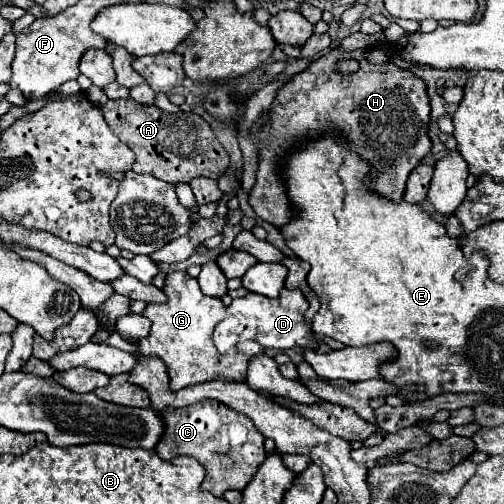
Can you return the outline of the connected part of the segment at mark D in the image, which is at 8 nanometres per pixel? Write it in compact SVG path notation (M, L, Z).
M282 289L278 299L268 299L258 293L248 293L246 297L234 299L226 309L226 317L214 329L214 345L220 353L228 353L240 341L258 341L264 349L292 349L304 347L317 349L319 343L312 336L310 325L304 323L304 311L308 303L298 289Z

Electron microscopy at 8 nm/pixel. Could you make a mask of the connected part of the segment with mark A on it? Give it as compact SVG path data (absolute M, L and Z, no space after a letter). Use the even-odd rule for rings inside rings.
M134 99L108 101L102 105L108 127L134 151L136 173L150 173L168 183L188 183L194 177L218 179L230 163L222 143L214 137L212 127L196 113L164 113L156 105L140 105Z

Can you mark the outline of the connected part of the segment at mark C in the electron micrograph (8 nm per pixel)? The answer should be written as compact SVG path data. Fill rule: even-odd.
M202 401L182 409L166 409L162 411L162 419L166 429L154 451L164 461L176 459L180 455L198 459L206 469L202 491L208 491L214 497L222 497L228 489L242 491L242 487L246 487L248 479L254 475L258 465L266 459L262 433L252 425L248 417L232 409L226 409L218 401ZM228 435L232 435L232 439L228 439ZM236 435L246 435L246 441L236 441Z

